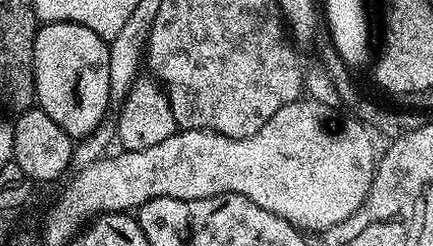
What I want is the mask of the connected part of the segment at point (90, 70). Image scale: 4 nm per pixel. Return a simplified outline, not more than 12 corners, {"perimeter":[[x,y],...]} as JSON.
{"perimeter":[[41,23],[35,103],[66,134],[109,115],[109,41]]}

